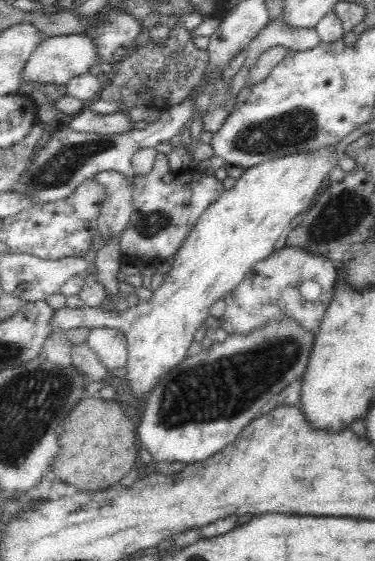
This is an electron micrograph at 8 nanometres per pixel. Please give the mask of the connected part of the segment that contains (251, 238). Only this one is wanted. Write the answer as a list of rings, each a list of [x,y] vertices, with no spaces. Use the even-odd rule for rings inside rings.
[[[336,144],[323,145],[312,151],[286,154],[244,169],[233,187],[225,189],[223,194],[201,214],[181,249],[173,256],[174,263],[171,271],[164,278],[165,283],[153,292],[149,302],[139,302],[136,307],[129,307],[124,313],[117,313],[113,307],[104,306],[83,305],[79,308],[59,308],[59,310],[54,310],[49,317],[50,327],[64,333],[71,328],[81,328],[82,326],[90,329],[103,326],[121,329],[127,337],[129,352],[125,379],[128,380],[128,384],[136,396],[146,398],[158,378],[186,356],[190,346],[195,342],[193,340],[195,331],[209,316],[209,307],[216,300],[223,299],[230,290],[239,285],[239,282],[242,282],[257,262],[265,260],[274,252],[275,244],[281,235],[289,230],[292,220],[300,214],[305,214],[313,204],[325,178],[335,168],[342,167],[344,156],[345,152],[339,151]]]

